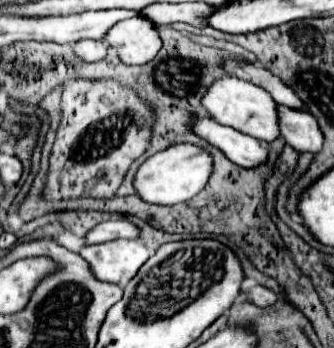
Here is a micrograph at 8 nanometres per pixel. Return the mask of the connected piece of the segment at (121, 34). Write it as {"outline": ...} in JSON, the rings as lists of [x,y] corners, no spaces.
{"outline":[[[146,17],[120,21],[106,35],[106,43],[118,53],[118,57],[126,65],[144,65],[152,61],[162,47],[156,25]]]}

